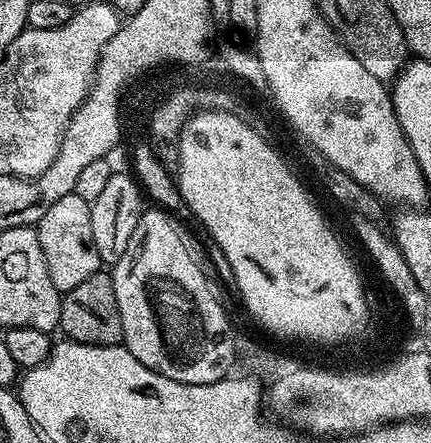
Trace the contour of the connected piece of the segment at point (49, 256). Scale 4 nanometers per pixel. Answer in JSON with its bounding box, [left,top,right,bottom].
[37,191,101,294]

